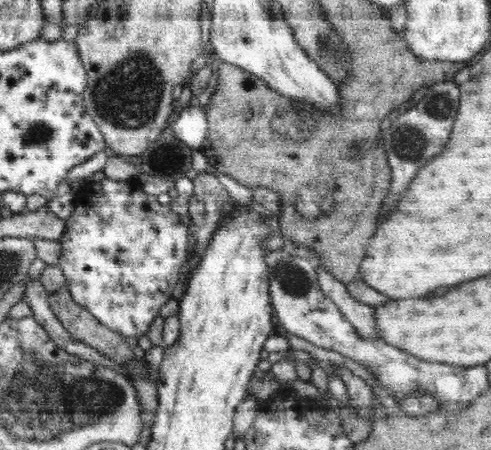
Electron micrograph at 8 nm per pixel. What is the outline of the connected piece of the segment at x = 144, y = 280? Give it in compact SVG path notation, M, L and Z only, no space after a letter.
M105 178L94 186L91 192L79 194L78 201L74 202L74 212L70 218L66 219L67 229L62 233L62 236L57 240L61 246L60 258L58 261L59 267L62 269L65 276L65 285L74 299L74 302L83 306L88 312L91 312L99 322L108 329L120 333L123 337L132 336L139 338L146 335L152 322L158 316L160 308L172 298L172 290L176 286L180 267L187 258L188 242L190 231L188 225L180 220L180 215L174 213L170 205L162 205L156 199L156 196L146 194L137 182L128 182L126 180L111 180Z

